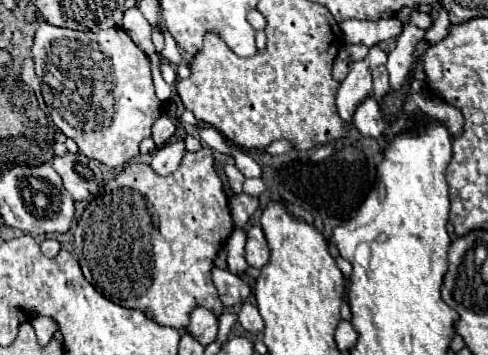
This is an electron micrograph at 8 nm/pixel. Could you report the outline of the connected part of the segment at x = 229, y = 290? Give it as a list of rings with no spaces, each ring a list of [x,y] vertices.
[[[213,268],[213,284],[217,286],[219,298],[225,308],[243,304],[251,296],[251,288],[237,274],[231,274],[229,270]]]

